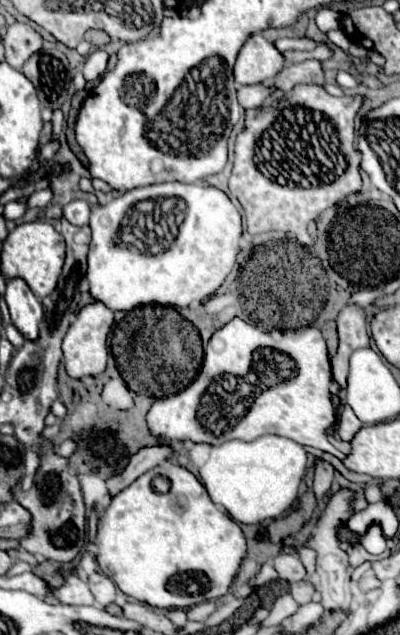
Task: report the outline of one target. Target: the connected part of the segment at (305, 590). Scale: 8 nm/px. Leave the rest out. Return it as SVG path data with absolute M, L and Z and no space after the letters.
M303 579L303 581L299 581L299 583L291 583L289 593L291 593L291 597L293 597L297 603L307 603L307 601L313 597L313 593L315 593L315 585L313 585L309 579Z

